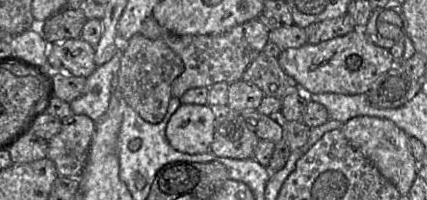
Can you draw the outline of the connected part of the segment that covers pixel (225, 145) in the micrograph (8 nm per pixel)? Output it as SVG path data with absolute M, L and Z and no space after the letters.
M219 111L214 122L214 137L210 152L218 157L232 159L253 158L259 142L244 120L236 112Z

